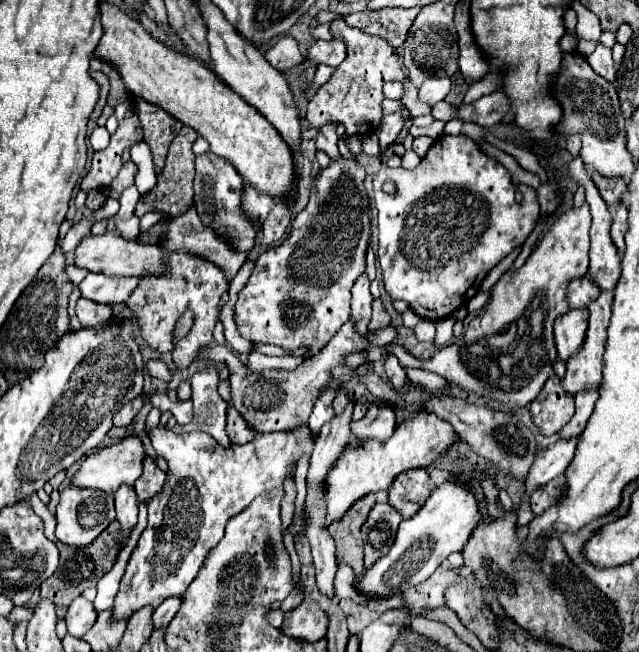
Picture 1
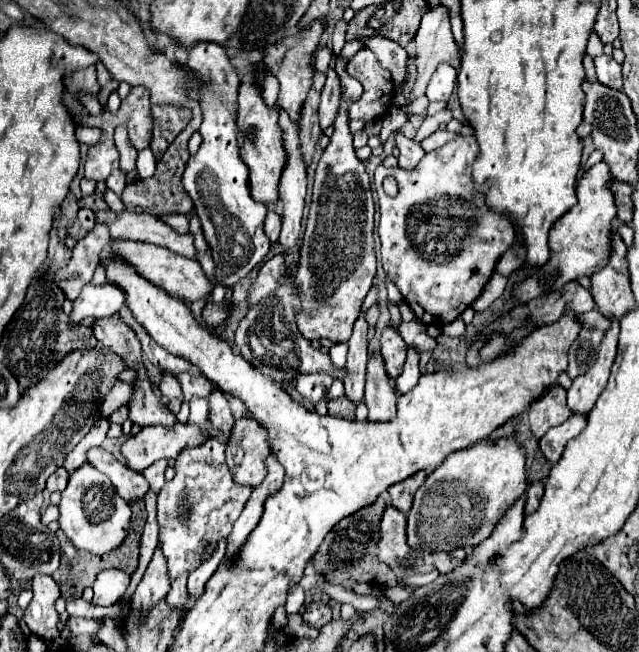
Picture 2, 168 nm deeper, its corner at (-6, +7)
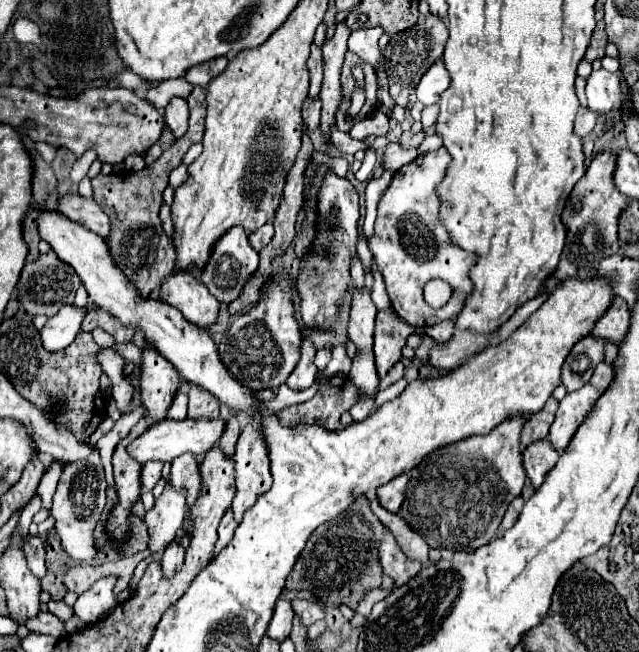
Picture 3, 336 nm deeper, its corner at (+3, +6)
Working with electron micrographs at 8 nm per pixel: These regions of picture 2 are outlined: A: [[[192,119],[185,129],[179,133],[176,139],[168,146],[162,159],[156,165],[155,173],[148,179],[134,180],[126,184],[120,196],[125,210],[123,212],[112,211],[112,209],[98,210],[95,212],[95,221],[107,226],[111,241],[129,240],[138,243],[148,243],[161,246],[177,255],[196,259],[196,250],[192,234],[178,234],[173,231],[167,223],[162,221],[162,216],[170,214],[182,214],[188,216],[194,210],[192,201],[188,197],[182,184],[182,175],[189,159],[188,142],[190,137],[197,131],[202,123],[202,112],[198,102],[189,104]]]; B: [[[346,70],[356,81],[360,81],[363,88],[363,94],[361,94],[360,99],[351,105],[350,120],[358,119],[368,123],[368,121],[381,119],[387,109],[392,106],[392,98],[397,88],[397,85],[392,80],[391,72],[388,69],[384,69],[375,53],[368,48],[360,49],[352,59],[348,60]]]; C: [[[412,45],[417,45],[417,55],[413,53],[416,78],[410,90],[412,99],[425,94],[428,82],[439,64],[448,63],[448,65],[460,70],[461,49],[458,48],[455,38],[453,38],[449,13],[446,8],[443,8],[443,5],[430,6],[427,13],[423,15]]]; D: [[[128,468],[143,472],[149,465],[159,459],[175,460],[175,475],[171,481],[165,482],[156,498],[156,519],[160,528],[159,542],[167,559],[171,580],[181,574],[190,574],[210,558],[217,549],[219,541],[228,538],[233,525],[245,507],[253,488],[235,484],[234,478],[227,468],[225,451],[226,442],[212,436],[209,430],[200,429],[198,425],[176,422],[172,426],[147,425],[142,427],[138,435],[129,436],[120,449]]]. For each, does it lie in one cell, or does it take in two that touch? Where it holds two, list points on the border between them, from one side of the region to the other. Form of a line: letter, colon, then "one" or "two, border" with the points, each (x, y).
A: two, border (125, 210), (148, 212), (153, 216), (161, 218)
B: one
C: one
D: two, border (211, 435), (198, 447), (184, 449), (175, 460)

